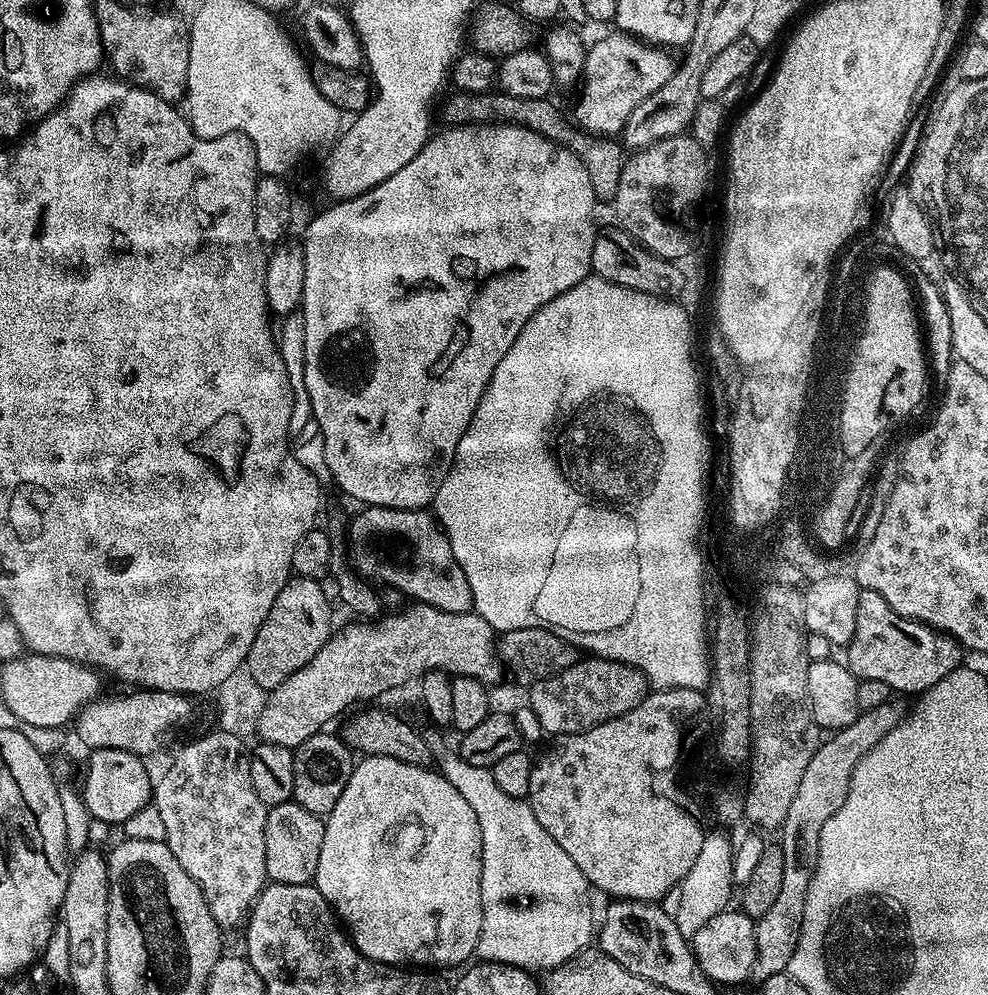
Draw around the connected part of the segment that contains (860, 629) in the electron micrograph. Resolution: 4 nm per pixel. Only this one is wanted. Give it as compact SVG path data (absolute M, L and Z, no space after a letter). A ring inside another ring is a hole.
M861 591L852 640L846 645L846 663L857 681L886 682L893 693L919 694L932 688L946 674L961 667L966 660L965 649L953 636L937 631L919 620L899 616L882 594Z

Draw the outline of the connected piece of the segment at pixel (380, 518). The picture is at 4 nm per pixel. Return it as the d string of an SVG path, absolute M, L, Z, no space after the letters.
M364 506L346 528L346 536L353 545L372 555L376 572L400 592L412 596L413 601L429 604L447 612L471 612L470 582L450 550L448 536L435 515L428 510L414 508L378 508Z

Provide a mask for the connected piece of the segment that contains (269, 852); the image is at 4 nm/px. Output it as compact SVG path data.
M295 802L274 804L268 808L266 818L266 874L273 884L310 884L316 879L318 870L318 854L322 854L322 838L324 837L325 821L310 810Z

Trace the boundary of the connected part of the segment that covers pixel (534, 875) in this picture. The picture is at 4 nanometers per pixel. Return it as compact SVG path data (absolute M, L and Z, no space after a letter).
M456 750L446 753L441 758L438 771L446 778L446 782L450 782L450 786L454 790L458 790L458 794L462 794L462 798L466 802L470 802L470 810L474 810L474 814L478 818L478 830L482 834L482 934L478 938L476 956L481 961L493 960L499 964L512 964L516 968L525 970L533 970L532 968L550 970L577 956L583 948L589 947L594 940L594 920L592 924L592 912L588 909L588 892L590 893L588 880L582 874L582 870L578 870L578 866L574 866L574 858L570 858L570 854L566 854L566 850L562 850L562 846L558 846L558 842L554 842L554 838L550 838L550 834L546 834L546 830L542 830L542 822L538 822L538 818L534 818L534 810L528 804L527 799L505 794L494 783L491 768L474 766L470 762L466 762L466 758L462 758L459 751Z

